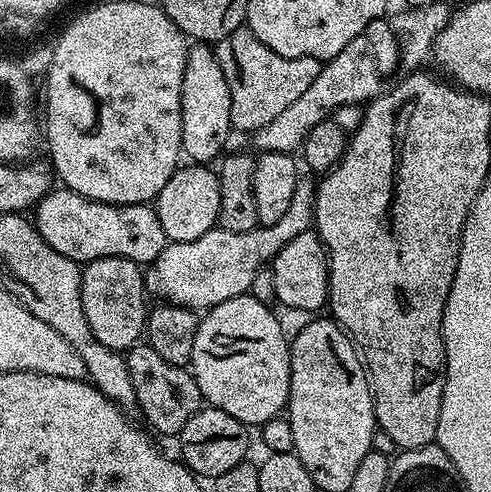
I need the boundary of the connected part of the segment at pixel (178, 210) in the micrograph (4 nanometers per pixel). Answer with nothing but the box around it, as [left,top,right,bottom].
[153,163,220,242]

